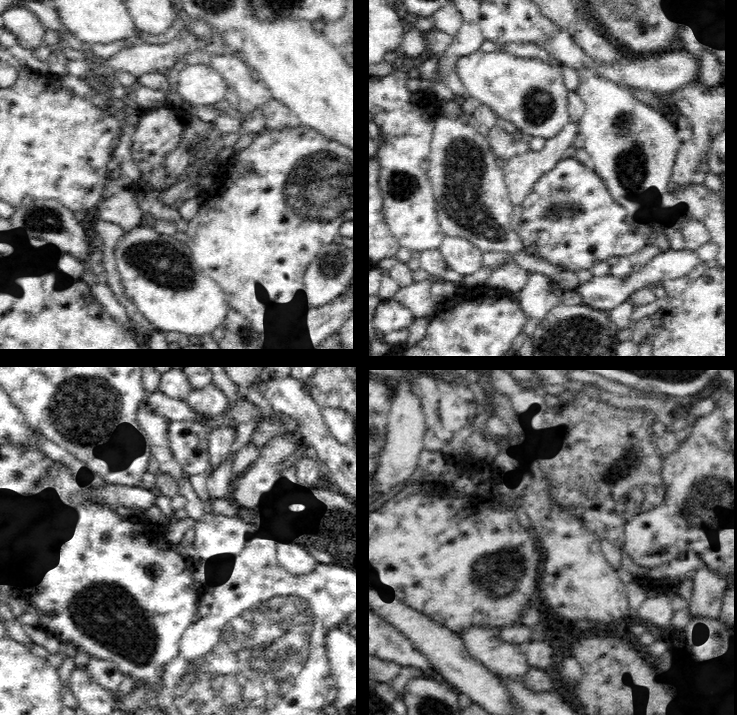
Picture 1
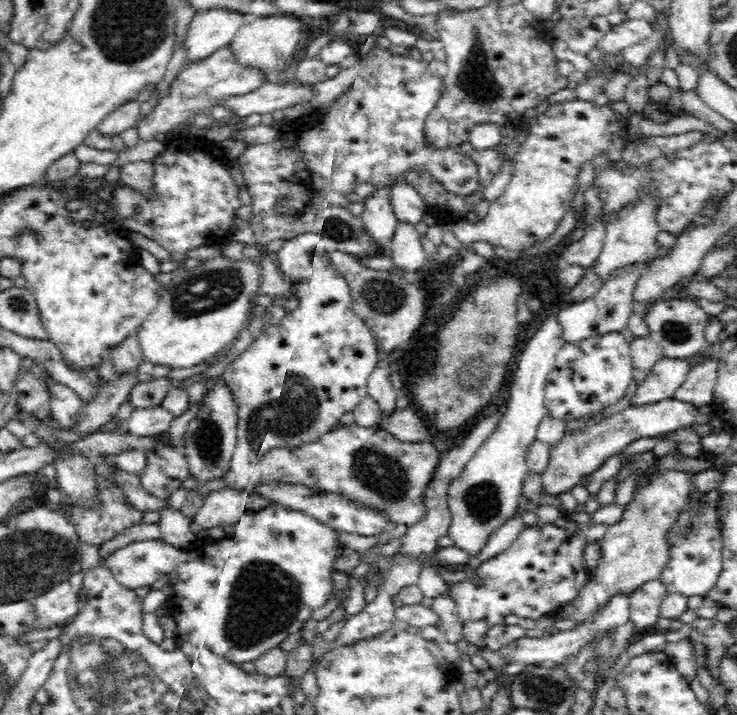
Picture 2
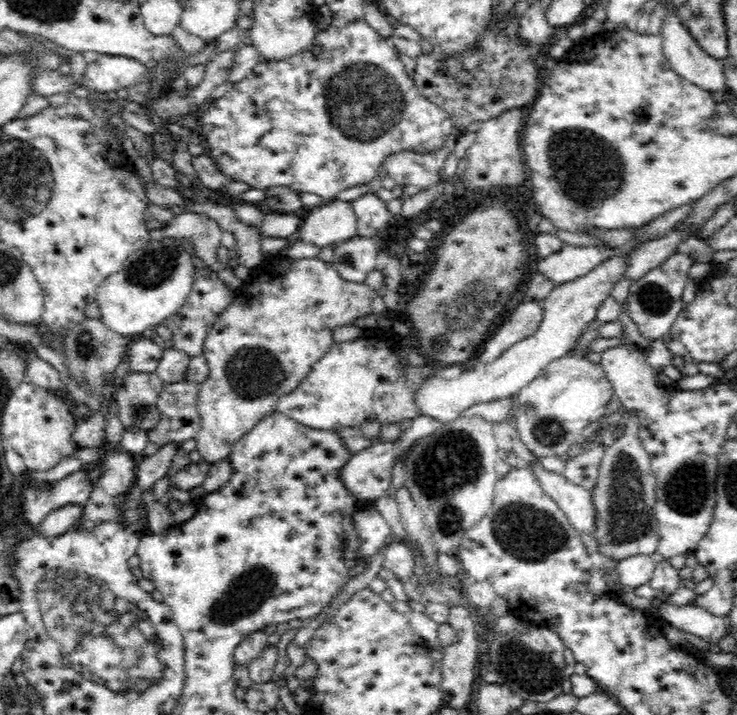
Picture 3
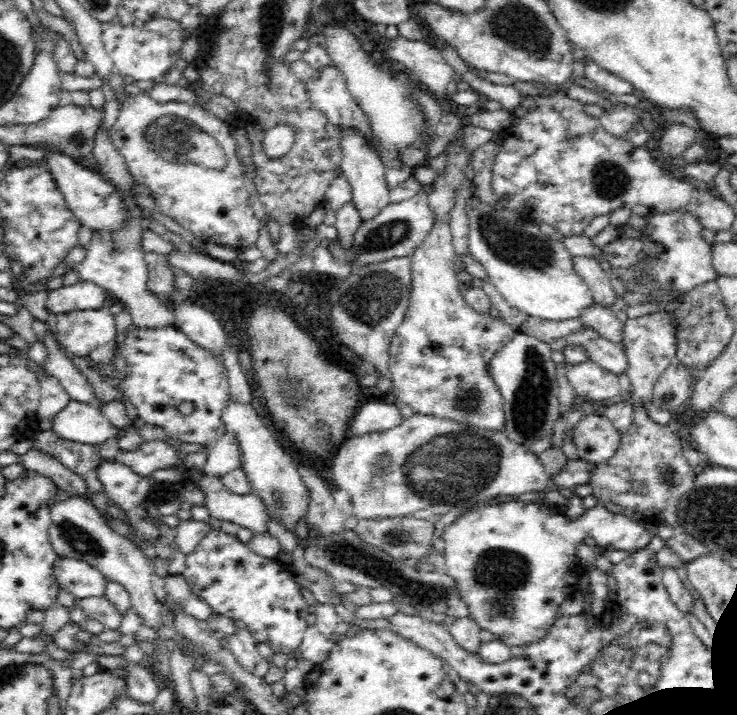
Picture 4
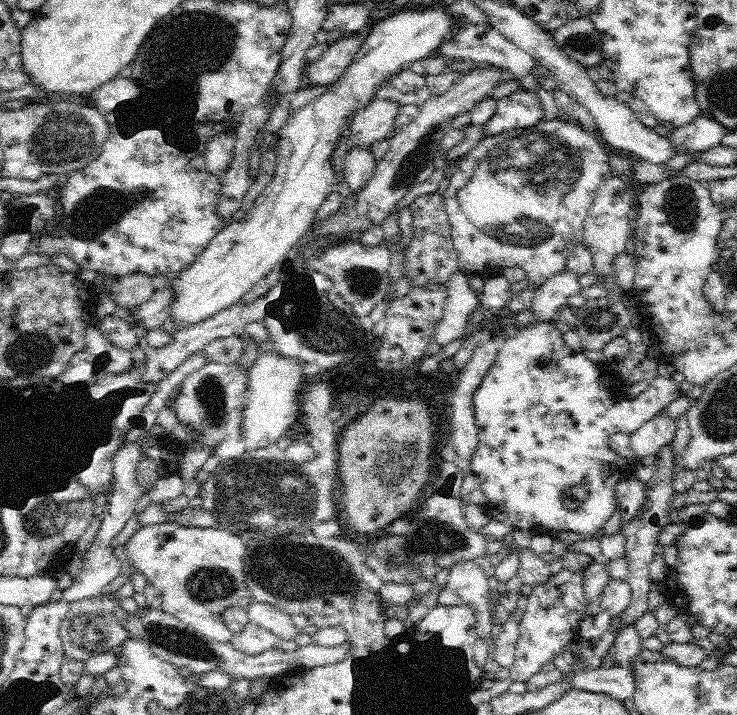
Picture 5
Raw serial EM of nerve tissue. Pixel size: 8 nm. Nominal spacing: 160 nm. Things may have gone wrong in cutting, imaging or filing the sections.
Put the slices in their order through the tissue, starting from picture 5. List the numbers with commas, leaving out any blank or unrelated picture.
5, 4, 2, 1, 3

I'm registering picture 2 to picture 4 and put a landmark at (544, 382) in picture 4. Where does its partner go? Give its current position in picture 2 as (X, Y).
(199, 415)

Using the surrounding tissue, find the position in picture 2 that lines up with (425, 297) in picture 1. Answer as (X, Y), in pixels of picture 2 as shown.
(692, 647)

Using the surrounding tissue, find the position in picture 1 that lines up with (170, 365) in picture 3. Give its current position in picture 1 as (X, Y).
(169, 396)

